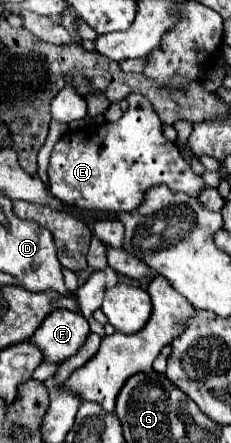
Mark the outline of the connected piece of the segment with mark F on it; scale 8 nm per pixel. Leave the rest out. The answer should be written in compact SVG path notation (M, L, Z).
M55 310L43 320L29 340L43 352L45 362L59 364L83 346L87 334L89 324L81 314L71 310Z

